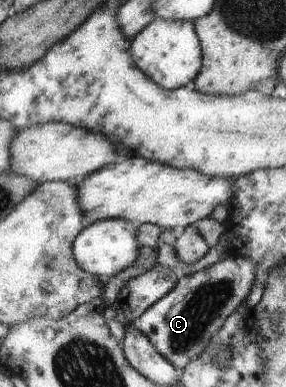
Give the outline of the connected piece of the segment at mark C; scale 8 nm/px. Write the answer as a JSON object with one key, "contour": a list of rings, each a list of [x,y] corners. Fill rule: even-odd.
{"contour":[[[227,256],[202,271],[185,275],[177,286],[158,300],[133,324],[156,346],[165,358],[180,371],[192,364],[211,344],[225,321],[247,300],[256,283],[258,267],[248,258]]]}

